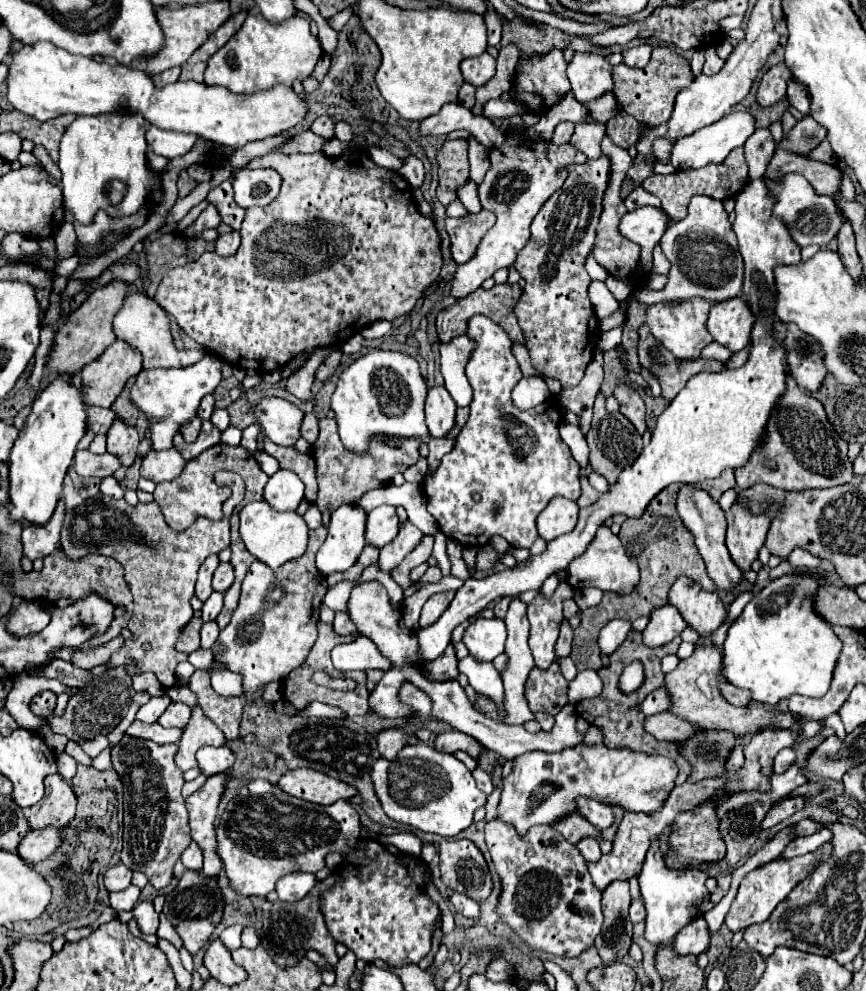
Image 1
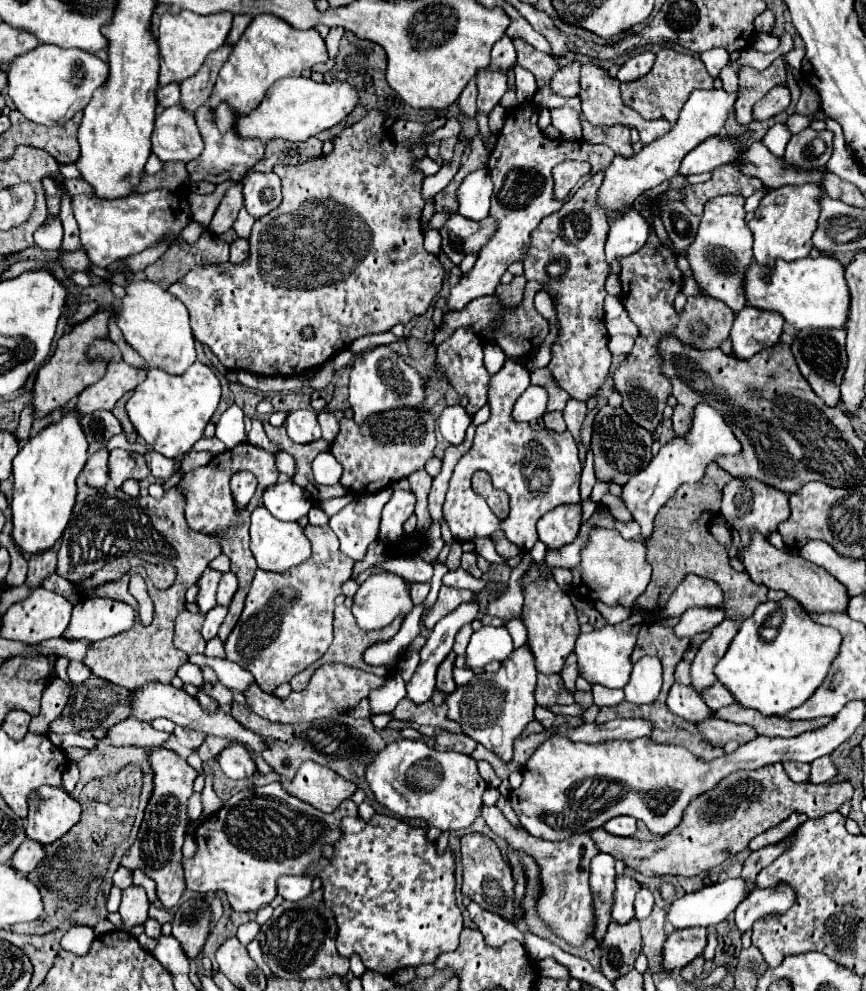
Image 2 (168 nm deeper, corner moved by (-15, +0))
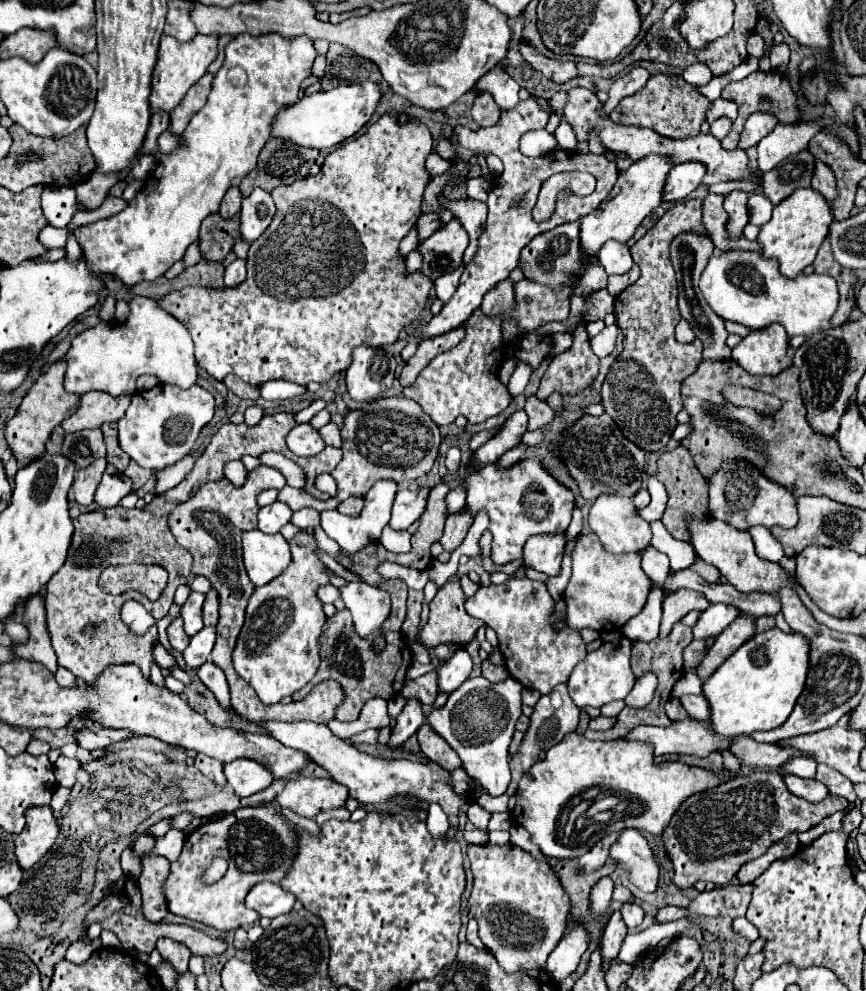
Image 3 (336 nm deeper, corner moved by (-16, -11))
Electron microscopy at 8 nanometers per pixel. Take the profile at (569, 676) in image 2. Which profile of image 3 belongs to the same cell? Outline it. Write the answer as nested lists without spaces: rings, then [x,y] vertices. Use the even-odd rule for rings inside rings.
[[[560,683],[552,689],[552,693],[542,695],[540,701],[534,707],[534,713],[530,717],[530,729],[526,731],[526,737],[520,745],[518,755],[514,755],[510,759],[510,767],[512,767],[512,783],[518,783],[522,779],[522,775],[536,763],[538,759],[538,751],[540,749],[550,749],[552,745],[556,745],[564,735],[576,731],[578,725],[578,717],[580,717],[580,709],[572,703],[570,695],[568,695],[568,687],[566,683]]]

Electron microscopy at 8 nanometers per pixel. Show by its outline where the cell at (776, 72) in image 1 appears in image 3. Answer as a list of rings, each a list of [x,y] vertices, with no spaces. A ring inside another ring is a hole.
[[[756,111],[748,117],[742,137],[738,141],[738,147],[748,149],[752,145],[756,145],[762,137],[766,137],[774,127],[778,125],[778,119],[774,113],[764,113],[764,111]]]

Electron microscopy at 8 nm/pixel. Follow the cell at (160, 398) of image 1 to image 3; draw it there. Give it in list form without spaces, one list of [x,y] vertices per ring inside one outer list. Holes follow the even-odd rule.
[[[158,383],[148,391],[136,391],[126,415],[118,421],[120,447],[146,469],[164,469],[188,455],[202,431],[214,417],[214,395],[202,385],[180,389],[176,385]]]

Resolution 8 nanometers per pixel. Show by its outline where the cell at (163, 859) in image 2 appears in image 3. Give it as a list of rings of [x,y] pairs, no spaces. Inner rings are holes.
[[[142,833],[132,851],[140,857],[140,877],[138,877],[138,885],[140,885],[140,893],[142,893],[142,909],[144,909],[144,917],[150,921],[162,921],[168,915],[168,903],[164,903],[164,891],[162,891],[162,883],[164,879],[168,879],[168,867],[170,861],[166,857],[160,855],[152,855],[156,837]]]

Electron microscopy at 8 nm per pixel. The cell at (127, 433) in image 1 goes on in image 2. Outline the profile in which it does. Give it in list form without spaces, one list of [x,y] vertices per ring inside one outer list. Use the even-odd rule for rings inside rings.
[[[111,450],[109,456],[109,482],[119,488],[125,480],[143,480],[149,476],[149,468],[141,454],[127,450]]]

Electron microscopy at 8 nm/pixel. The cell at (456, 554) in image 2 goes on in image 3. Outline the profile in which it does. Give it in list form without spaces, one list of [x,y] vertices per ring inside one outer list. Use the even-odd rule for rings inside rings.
[[[458,511],[458,513],[454,513],[454,515],[450,515],[450,517],[446,519],[444,535],[442,535],[442,539],[440,539],[444,551],[452,553],[452,551],[456,551],[456,549],[462,545],[464,537],[466,537],[470,525],[472,525],[472,521],[474,521],[472,515],[466,513],[466,511]]]

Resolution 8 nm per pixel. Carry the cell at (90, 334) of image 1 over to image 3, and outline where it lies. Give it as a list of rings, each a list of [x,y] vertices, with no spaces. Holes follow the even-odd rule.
[[[64,359],[52,363],[48,371],[42,373],[38,381],[30,387],[30,391],[22,399],[22,405],[18,407],[18,413],[6,423],[6,441],[12,447],[18,463],[22,465],[44,455],[44,443],[48,441],[52,429],[60,425],[64,419],[68,419],[68,415],[72,415],[78,407],[80,395],[64,391],[64,371],[66,371]]]

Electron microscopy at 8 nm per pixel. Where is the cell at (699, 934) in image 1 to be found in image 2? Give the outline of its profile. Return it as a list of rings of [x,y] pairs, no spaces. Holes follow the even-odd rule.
[[[683,928],[675,930],[667,936],[663,944],[663,960],[661,968],[671,972],[675,968],[683,968],[693,958],[701,956],[707,944],[707,930],[705,928]]]

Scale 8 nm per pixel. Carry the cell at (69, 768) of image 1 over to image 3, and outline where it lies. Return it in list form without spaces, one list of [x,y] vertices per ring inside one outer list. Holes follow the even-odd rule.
[[[56,787],[54,795],[52,795],[52,803],[50,803],[50,807],[58,813],[58,811],[68,803],[68,799],[70,799],[70,789],[68,789],[68,787]]]

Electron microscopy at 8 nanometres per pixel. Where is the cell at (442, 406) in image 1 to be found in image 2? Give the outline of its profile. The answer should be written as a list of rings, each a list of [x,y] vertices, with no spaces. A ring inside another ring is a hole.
[[[449,406],[443,410],[441,418],[439,418],[439,430],[443,434],[443,438],[449,444],[461,444],[465,438],[465,430],[471,424],[469,414],[465,412],[465,408],[461,406]]]

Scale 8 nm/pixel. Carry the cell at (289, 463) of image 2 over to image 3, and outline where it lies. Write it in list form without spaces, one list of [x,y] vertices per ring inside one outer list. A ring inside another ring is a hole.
[[[406,397],[376,399],[360,409],[348,411],[344,419],[344,427],[342,427],[344,457],[338,463],[338,467],[332,471],[332,477],[338,481],[336,497],[320,501],[302,489],[286,485],[280,491],[278,499],[288,503],[293,511],[302,508],[313,508],[319,512],[336,509],[340,502],[348,497],[364,497],[370,491],[370,487],[380,479],[392,479],[396,483],[404,483],[426,475],[438,457],[440,441],[442,437],[438,425],[432,423],[430,415],[418,403],[412,403]],[[368,457],[378,457],[378,463],[374,463],[374,459],[370,461]]]

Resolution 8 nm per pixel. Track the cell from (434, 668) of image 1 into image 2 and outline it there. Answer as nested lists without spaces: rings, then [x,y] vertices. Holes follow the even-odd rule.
[[[451,652],[437,668],[437,684],[435,688],[443,694],[451,694],[455,690],[455,682],[451,678],[451,672],[453,672],[453,662],[455,662],[455,654]]]

